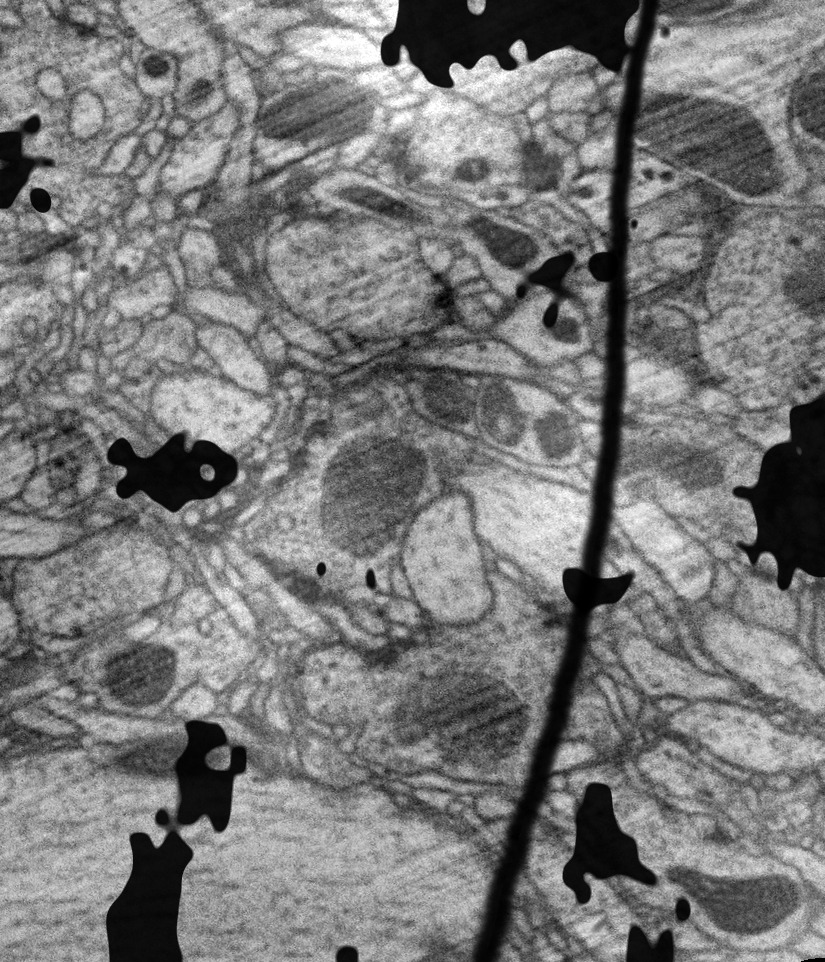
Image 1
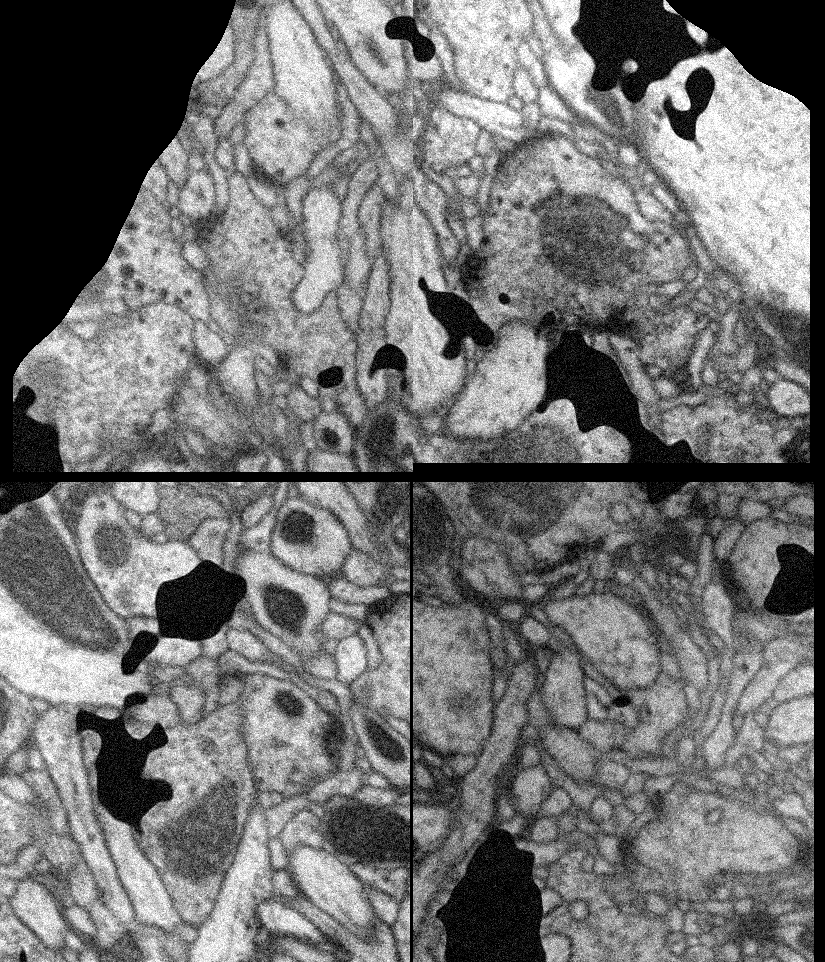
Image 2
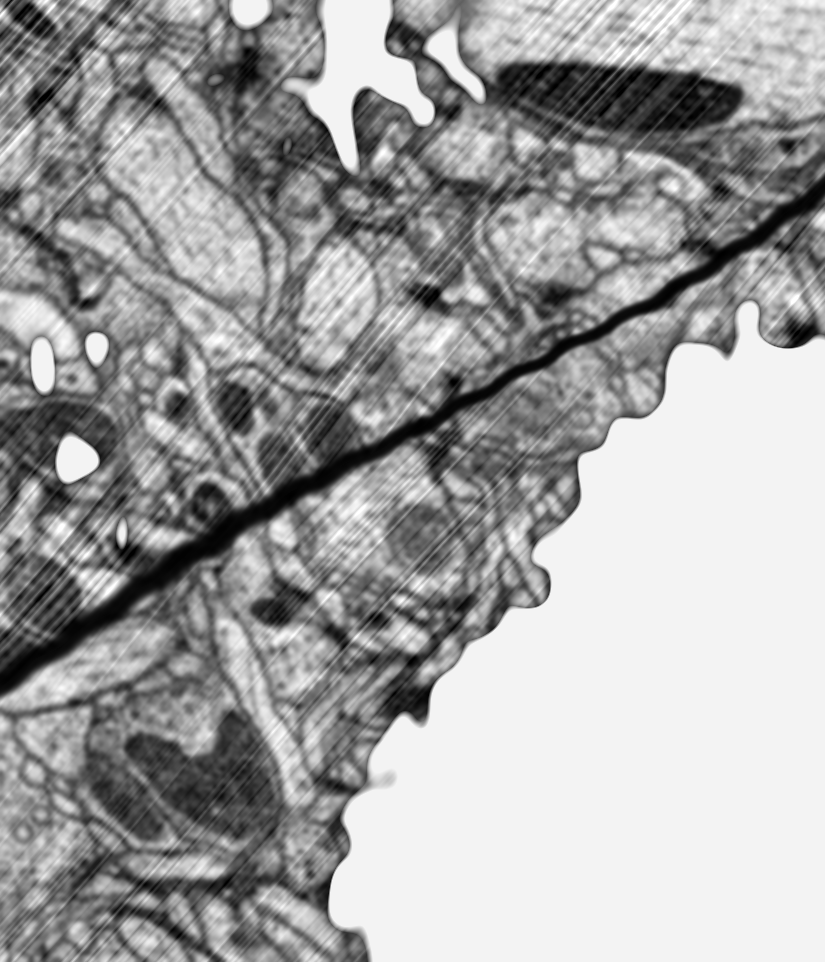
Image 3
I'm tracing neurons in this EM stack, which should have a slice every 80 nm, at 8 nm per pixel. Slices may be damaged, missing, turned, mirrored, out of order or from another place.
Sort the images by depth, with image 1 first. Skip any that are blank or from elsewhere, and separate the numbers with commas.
1, 2, 3

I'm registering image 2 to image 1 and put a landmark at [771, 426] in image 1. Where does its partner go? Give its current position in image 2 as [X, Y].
[170, 285]

